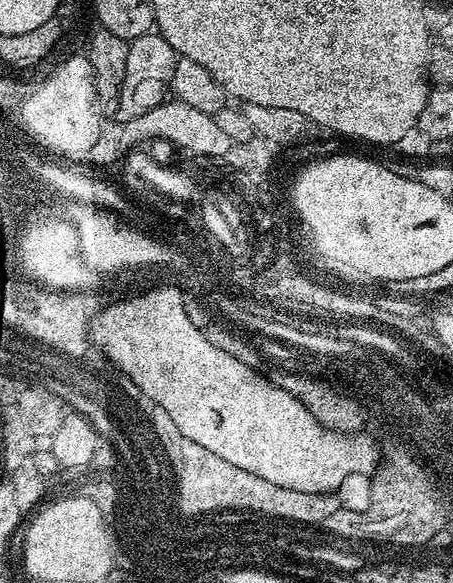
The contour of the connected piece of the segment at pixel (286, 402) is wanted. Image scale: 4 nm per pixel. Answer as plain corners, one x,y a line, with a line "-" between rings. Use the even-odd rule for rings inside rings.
150,286
139,292
142,292
139,296
130,296
115,304
107,303
103,307
94,347
101,355
117,360
129,373
128,378
138,381
150,396
165,404
169,417
173,417
184,439
199,443
234,466
241,465
241,468
249,468
268,480
290,487
311,487
314,490
334,487
343,473
361,471
374,463
370,440
335,438
323,433
321,423
296,396
206,341
204,334
184,312
178,292
163,286

